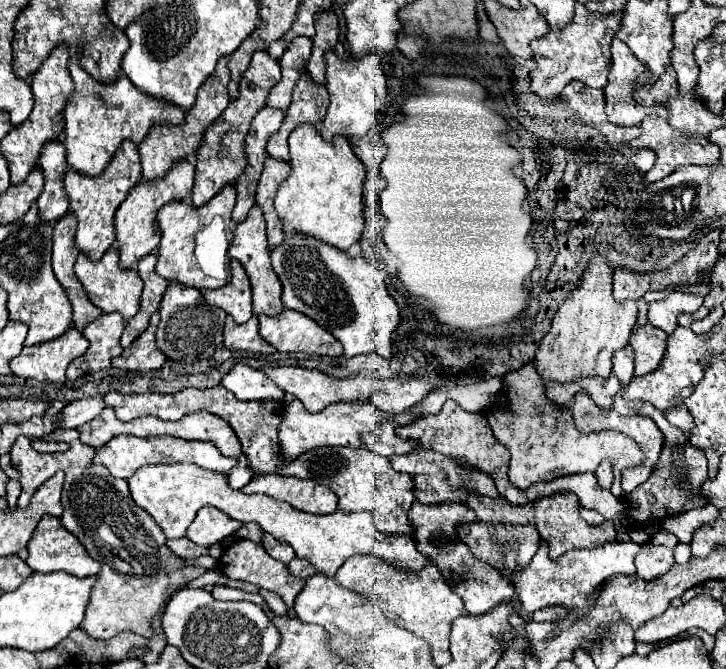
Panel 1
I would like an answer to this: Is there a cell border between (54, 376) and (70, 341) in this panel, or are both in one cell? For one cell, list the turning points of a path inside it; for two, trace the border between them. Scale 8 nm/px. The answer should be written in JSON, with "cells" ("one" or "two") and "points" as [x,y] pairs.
{"cells":"one","points":[[50,365],[60,357]]}

